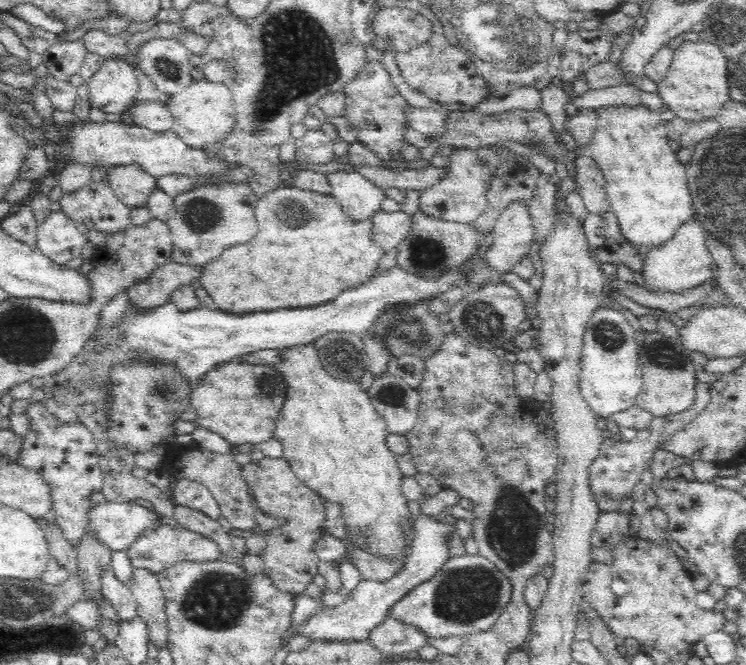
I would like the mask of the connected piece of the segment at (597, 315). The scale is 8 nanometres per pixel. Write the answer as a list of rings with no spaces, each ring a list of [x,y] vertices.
[[[599,306],[587,323],[579,364],[579,385],[584,400],[598,419],[610,420],[615,414],[624,412],[636,405],[638,395],[643,387],[644,370],[639,361],[639,350],[635,334],[636,332],[632,329],[632,326],[626,321],[626,316],[622,312],[611,308]]]

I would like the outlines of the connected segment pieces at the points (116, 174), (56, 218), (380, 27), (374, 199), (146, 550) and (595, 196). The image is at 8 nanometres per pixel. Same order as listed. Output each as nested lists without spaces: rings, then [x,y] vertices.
[[[138,163],[106,167],[105,170],[107,184],[130,209],[147,205],[151,191],[158,184],[158,178],[148,174]]]
[[[51,211],[37,225],[37,242],[43,256],[62,266],[74,258],[79,258],[83,245],[88,241],[81,225],[74,223],[63,211]]]
[[[383,7],[375,13],[373,37],[386,46],[387,53],[405,53],[429,38],[429,24],[422,15],[402,7]]]
[[[327,169],[332,195],[352,219],[373,218],[380,210],[386,192],[354,170]]]
[[[164,525],[155,533],[143,534],[127,548],[127,553],[135,569],[148,569],[155,575],[182,561],[210,561],[222,556],[219,546],[213,540],[184,527],[175,528],[170,525]]]
[[[574,156],[572,170],[576,192],[583,198],[586,209],[590,213],[604,213],[610,210],[605,176],[593,157]]]

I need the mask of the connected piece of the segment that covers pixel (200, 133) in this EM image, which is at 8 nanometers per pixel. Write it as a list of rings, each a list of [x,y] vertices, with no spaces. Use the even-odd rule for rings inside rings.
[[[208,79],[192,81],[170,96],[166,102],[173,116],[172,130],[192,148],[201,148],[204,142],[224,138],[235,122],[234,99],[228,83]]]

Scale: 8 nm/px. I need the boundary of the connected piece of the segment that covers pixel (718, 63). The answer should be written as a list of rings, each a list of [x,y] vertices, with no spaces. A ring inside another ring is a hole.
[[[683,40],[673,50],[673,61],[666,78],[657,86],[657,91],[678,117],[686,120],[709,119],[716,116],[730,98],[728,73],[729,60],[716,43]]]

